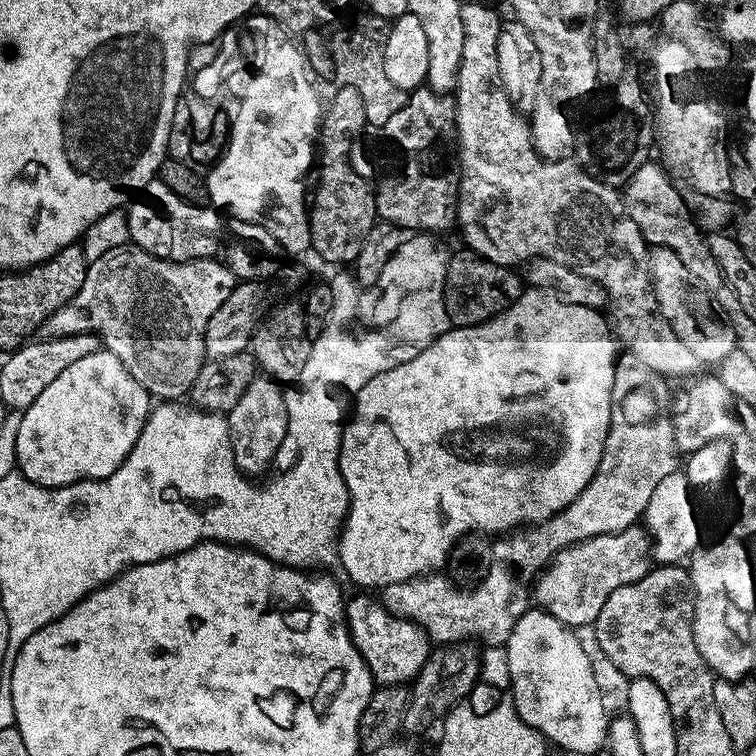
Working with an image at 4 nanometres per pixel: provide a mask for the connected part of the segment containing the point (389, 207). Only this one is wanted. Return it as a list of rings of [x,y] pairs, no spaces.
[[[421,86],[409,95],[406,106],[402,106],[402,110],[398,110],[398,114],[394,114],[394,118],[390,118],[390,122],[386,122],[383,127],[391,147],[394,149],[395,155],[400,155],[400,161],[395,161],[394,167],[385,175],[380,181],[378,187],[375,189],[376,193],[376,214],[377,217],[383,218],[385,223],[396,224],[399,228],[405,230],[423,230],[428,234],[440,234],[443,228],[453,227],[454,224],[454,209],[458,203],[458,193],[460,191],[460,181],[462,179],[462,172],[460,169],[460,158],[458,155],[458,141],[460,134],[458,126],[456,125],[456,101],[451,95],[436,92],[427,86]]]

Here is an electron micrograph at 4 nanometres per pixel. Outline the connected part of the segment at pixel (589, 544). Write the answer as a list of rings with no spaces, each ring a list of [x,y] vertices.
[[[640,526],[612,535],[592,536],[557,552],[551,564],[535,579],[532,596],[535,603],[571,628],[593,625],[606,598],[622,586],[632,585],[652,568],[651,537]]]

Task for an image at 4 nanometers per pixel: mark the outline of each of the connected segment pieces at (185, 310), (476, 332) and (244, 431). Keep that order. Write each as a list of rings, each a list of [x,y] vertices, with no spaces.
[[[129,242],[118,246],[114,250],[106,250],[106,254],[102,254],[102,258],[91,261],[88,265],[86,282],[82,282],[82,290],[78,290],[78,294],[74,294],[74,298],[70,298],[70,302],[66,302],[66,306],[62,306],[54,314],[50,314],[50,318],[46,318],[46,322],[40,325],[38,332],[41,337],[70,337],[84,333],[92,333],[98,336],[101,345],[107,351],[118,354],[118,358],[122,361],[122,366],[126,366],[126,370],[130,370],[130,374],[134,374],[134,378],[138,378],[138,382],[142,382],[142,386],[148,391],[149,397],[160,402],[176,402],[191,393],[194,378],[198,378],[198,370],[202,370],[202,366],[206,363],[204,354],[206,324],[210,322],[210,317],[214,315],[214,310],[218,310],[218,306],[222,306],[222,302],[226,302],[226,298],[230,298],[230,294],[236,289],[237,283],[236,275],[229,270],[227,264],[219,259],[163,260]]]
[[[529,287],[518,298],[518,302],[514,302],[505,312],[499,312],[486,322],[475,324],[469,328],[449,327],[448,331],[443,332],[437,340],[430,342],[430,346],[426,346],[426,350],[422,350],[422,354],[402,362],[402,366],[394,366],[390,370],[370,378],[370,382],[366,382],[366,386],[362,386],[354,393],[354,399],[350,405],[350,419],[345,423],[342,442],[340,443],[340,473],[346,482],[346,490],[348,491],[348,515],[344,517],[344,526],[340,530],[338,564],[339,567],[344,567],[345,574],[360,587],[357,589],[379,590],[390,586],[394,582],[406,582],[412,580],[415,576],[427,576],[435,573],[447,565],[448,556],[451,554],[454,545],[456,545],[456,540],[462,538],[466,533],[474,531],[481,534],[493,534],[492,532],[508,534],[513,530],[523,529],[525,526],[540,524],[543,520],[549,520],[551,516],[561,512],[566,505],[574,502],[574,498],[578,498],[578,494],[582,494],[582,490],[586,490],[586,486],[592,481],[594,474],[598,470],[600,459],[604,456],[604,447],[608,441],[608,430],[612,426],[612,388],[616,377],[616,362],[618,359],[618,351],[616,352],[618,344],[614,339],[613,329],[610,327],[609,321],[607,319],[604,321],[600,316],[603,315],[595,308],[574,306],[570,302],[561,300],[559,296],[544,291],[543,288]]]
[[[257,374],[238,398],[234,410],[226,413],[228,417],[228,442],[234,450],[234,462],[239,471],[256,478],[259,472],[267,473],[273,467],[278,446],[286,438],[288,411],[281,385],[270,377]]]

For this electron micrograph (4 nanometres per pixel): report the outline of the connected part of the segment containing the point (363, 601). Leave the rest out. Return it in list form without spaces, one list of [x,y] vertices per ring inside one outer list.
[[[372,594],[348,596],[344,606],[344,622],[348,633],[366,666],[373,681],[380,686],[404,686],[413,681],[430,653],[430,641],[413,620],[398,618],[390,614]]]

